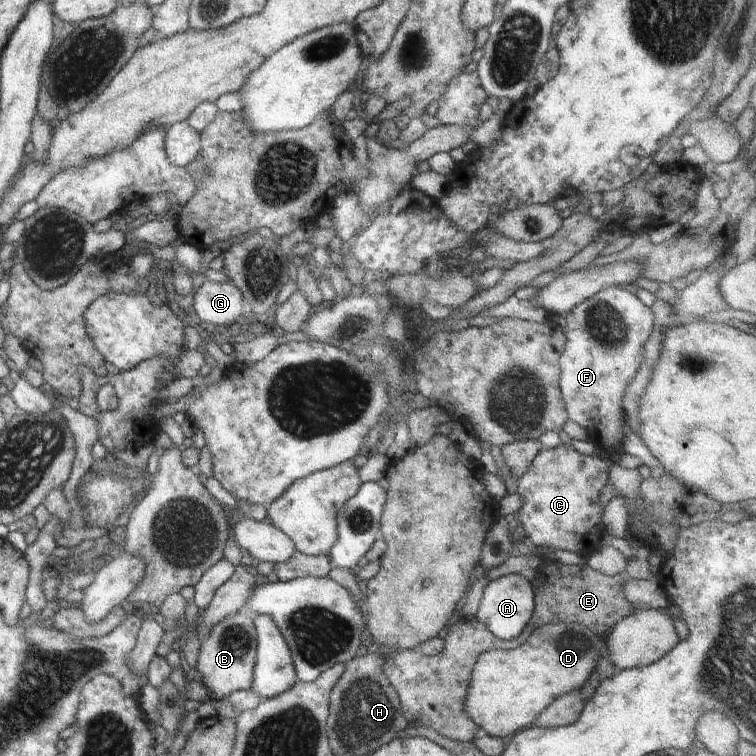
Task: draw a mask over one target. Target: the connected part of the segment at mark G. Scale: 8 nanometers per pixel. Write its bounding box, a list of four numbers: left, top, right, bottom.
[193,280,249,328]

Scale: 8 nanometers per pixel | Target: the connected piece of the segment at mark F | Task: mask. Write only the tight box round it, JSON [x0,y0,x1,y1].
[559,285,654,454]

